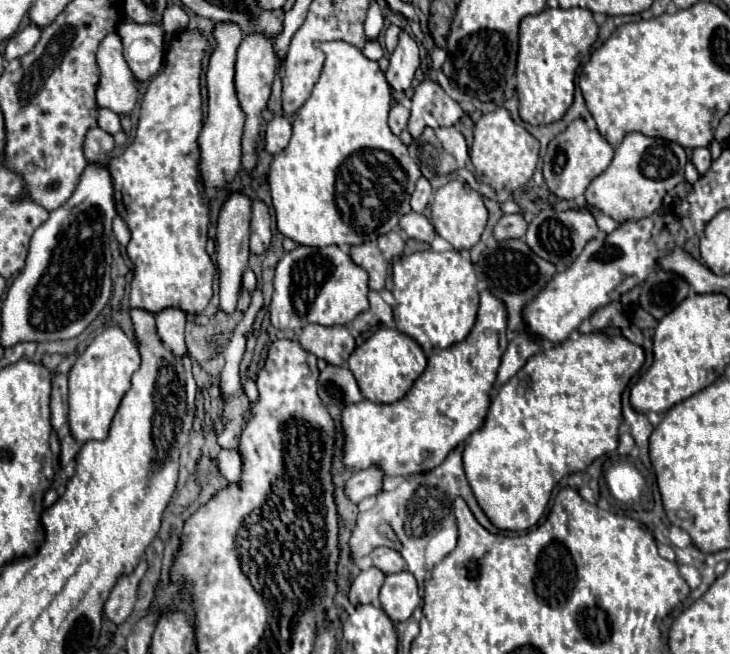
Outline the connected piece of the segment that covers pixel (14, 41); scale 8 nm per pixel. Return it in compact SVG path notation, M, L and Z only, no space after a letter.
M27 25L23 31L15 33L15 37L11 37L7 41L3 57L7 61L11 61L11 59L19 59L19 57L27 55L35 47L35 43L39 41L39 37L41 37L41 29L35 27L35 25Z

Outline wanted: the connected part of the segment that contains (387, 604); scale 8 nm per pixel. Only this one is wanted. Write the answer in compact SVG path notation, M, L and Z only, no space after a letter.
M409 571L385 577L381 587L381 609L389 615L391 621L407 621L419 603L421 597L417 593L417 581Z

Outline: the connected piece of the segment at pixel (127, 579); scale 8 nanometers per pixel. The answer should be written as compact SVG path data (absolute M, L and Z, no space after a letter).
M139 561L139 565L133 569L133 573L129 575L121 575L119 581L115 583L115 587L111 589L111 595L105 603L105 615L115 623L123 623L133 605L135 605L135 599L137 599L137 585L141 581L141 577L145 575L147 571L147 563L145 561Z

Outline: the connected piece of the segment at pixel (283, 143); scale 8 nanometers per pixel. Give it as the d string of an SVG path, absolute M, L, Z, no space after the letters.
M275 115L267 123L267 129L265 129L265 145L267 145L267 151L271 155L277 155L279 151L283 151L283 147L287 147L289 139L291 139L291 121L289 121L289 117Z

